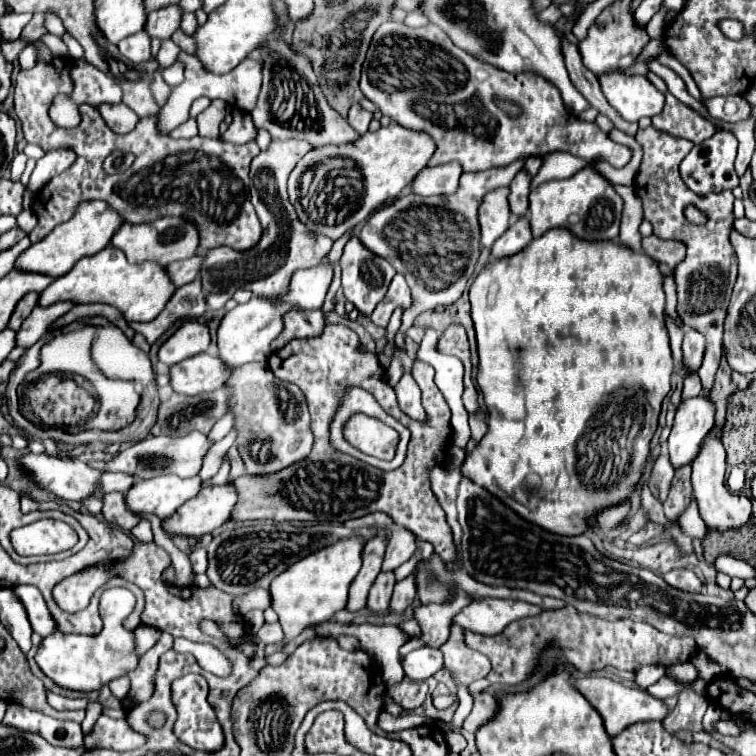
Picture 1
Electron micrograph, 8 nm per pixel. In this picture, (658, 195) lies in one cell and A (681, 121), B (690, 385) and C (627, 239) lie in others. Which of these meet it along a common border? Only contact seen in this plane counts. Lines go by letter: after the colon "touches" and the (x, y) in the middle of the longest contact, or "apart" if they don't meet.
A: touches (672, 134)
B: touches (700, 381)
C: touches (640, 200)

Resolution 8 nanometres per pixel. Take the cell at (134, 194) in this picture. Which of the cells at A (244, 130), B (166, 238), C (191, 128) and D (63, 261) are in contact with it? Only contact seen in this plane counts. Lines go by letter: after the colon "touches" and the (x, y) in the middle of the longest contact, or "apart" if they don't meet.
A: touches (235, 143)
B: touches (171, 216)
C: touches (182, 138)
D: touches (74, 213)

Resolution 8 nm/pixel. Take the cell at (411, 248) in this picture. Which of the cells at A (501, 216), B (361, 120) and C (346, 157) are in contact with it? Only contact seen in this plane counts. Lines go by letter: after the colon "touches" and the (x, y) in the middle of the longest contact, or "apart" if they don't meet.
A: touches (478, 209)
B: apart
C: touches (379, 208)

